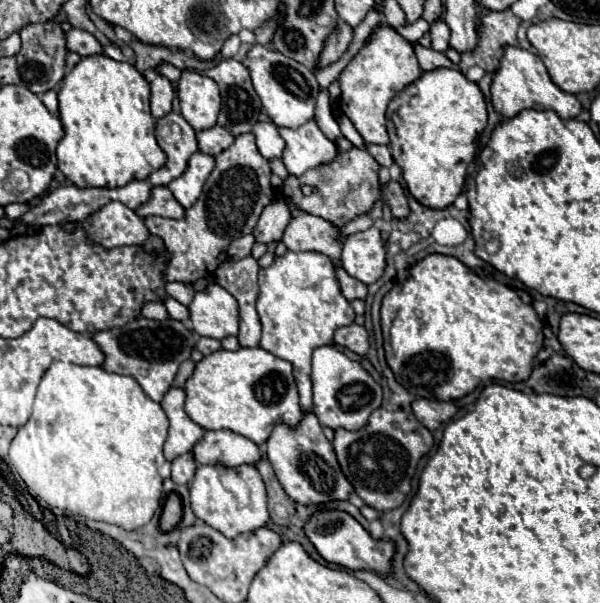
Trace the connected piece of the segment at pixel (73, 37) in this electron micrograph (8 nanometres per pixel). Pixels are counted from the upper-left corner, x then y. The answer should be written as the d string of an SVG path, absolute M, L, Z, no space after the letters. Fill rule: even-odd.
M71 29L71 31L67 31L65 33L65 45L67 45L69 51L79 53L81 57L103 53L101 43L89 31L83 31L83 29Z

